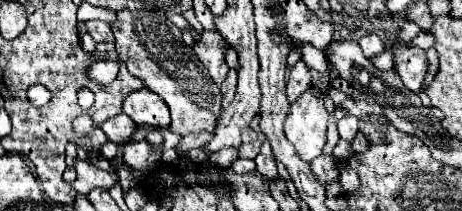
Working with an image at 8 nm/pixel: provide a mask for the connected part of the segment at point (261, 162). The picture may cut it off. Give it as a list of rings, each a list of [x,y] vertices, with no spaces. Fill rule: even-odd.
[[[264,141],[264,145],[260,147],[260,153],[258,153],[258,157],[254,161],[256,161],[256,171],[260,171],[264,177],[272,179],[272,177],[278,175],[276,157],[274,157],[274,153],[270,149],[270,141]]]

